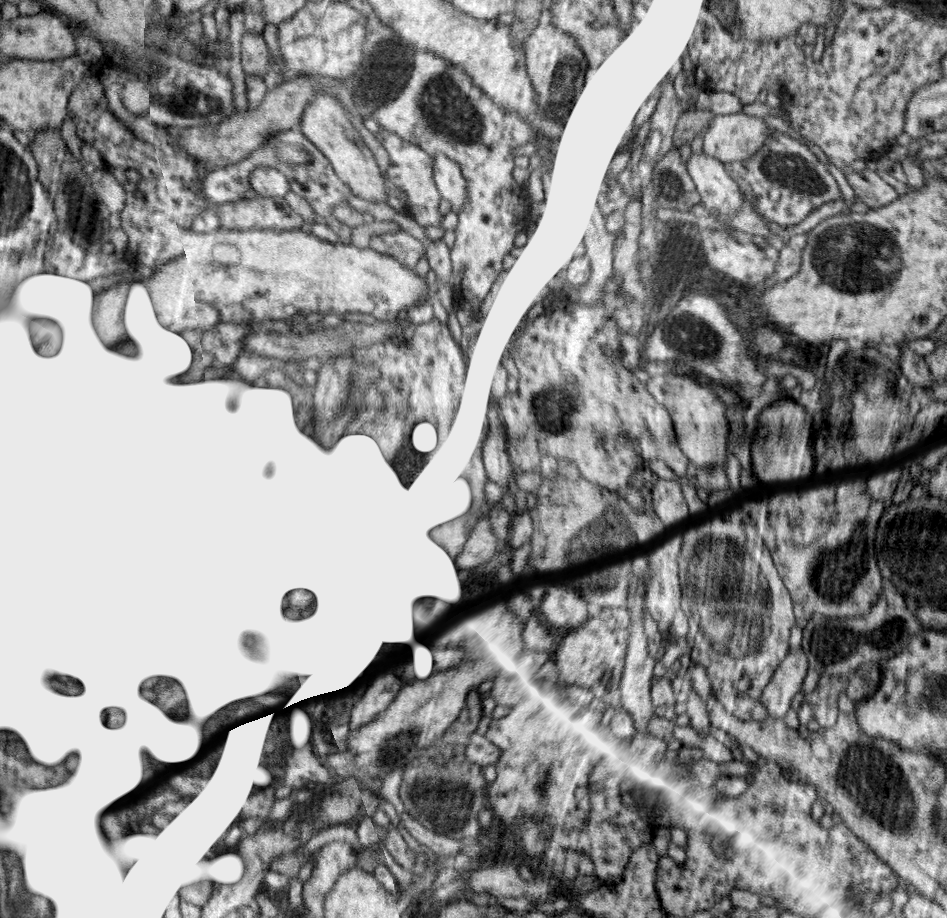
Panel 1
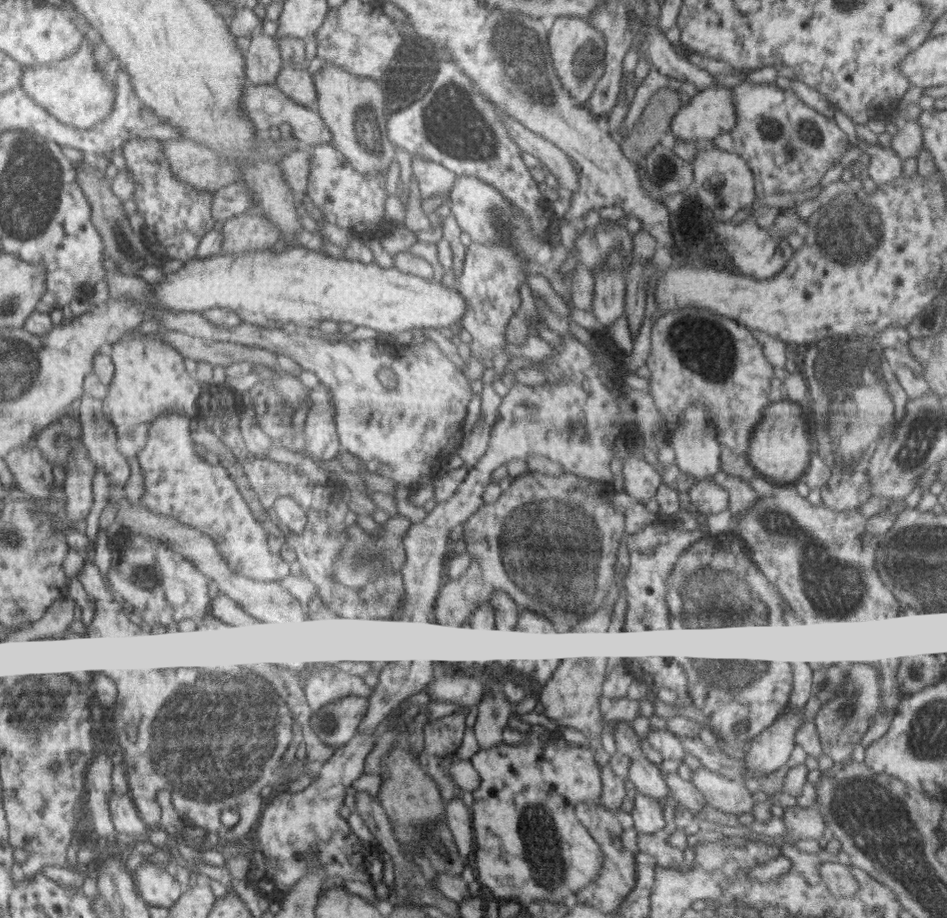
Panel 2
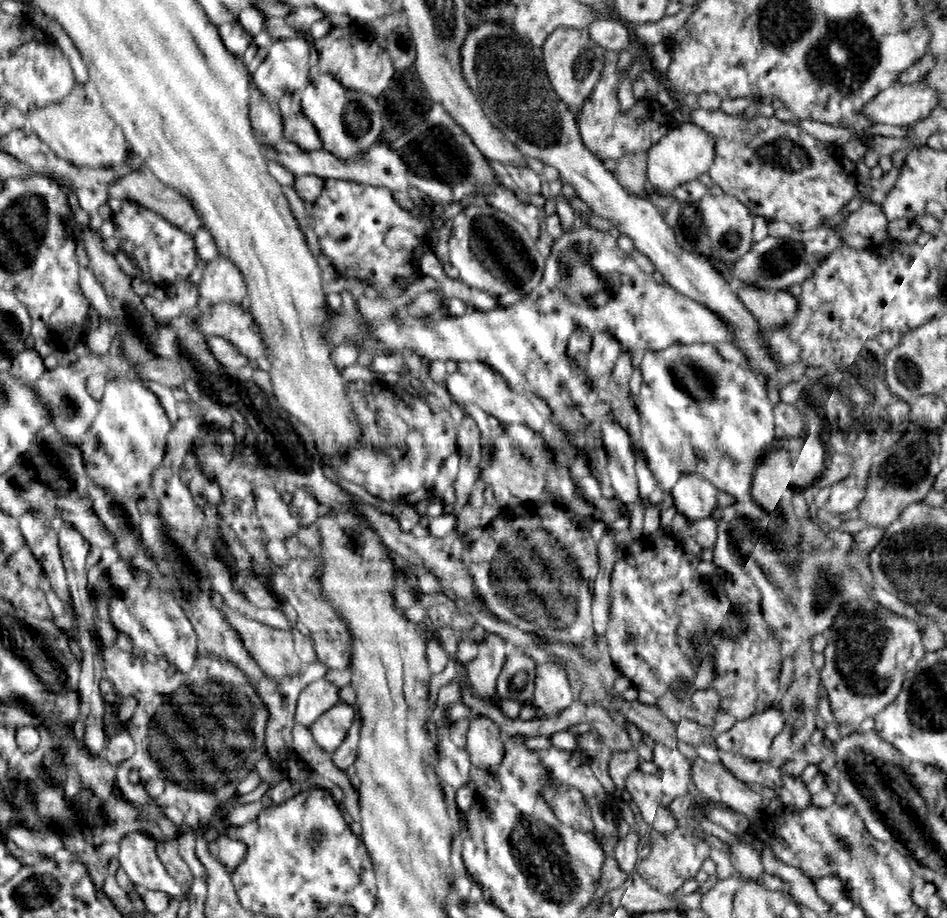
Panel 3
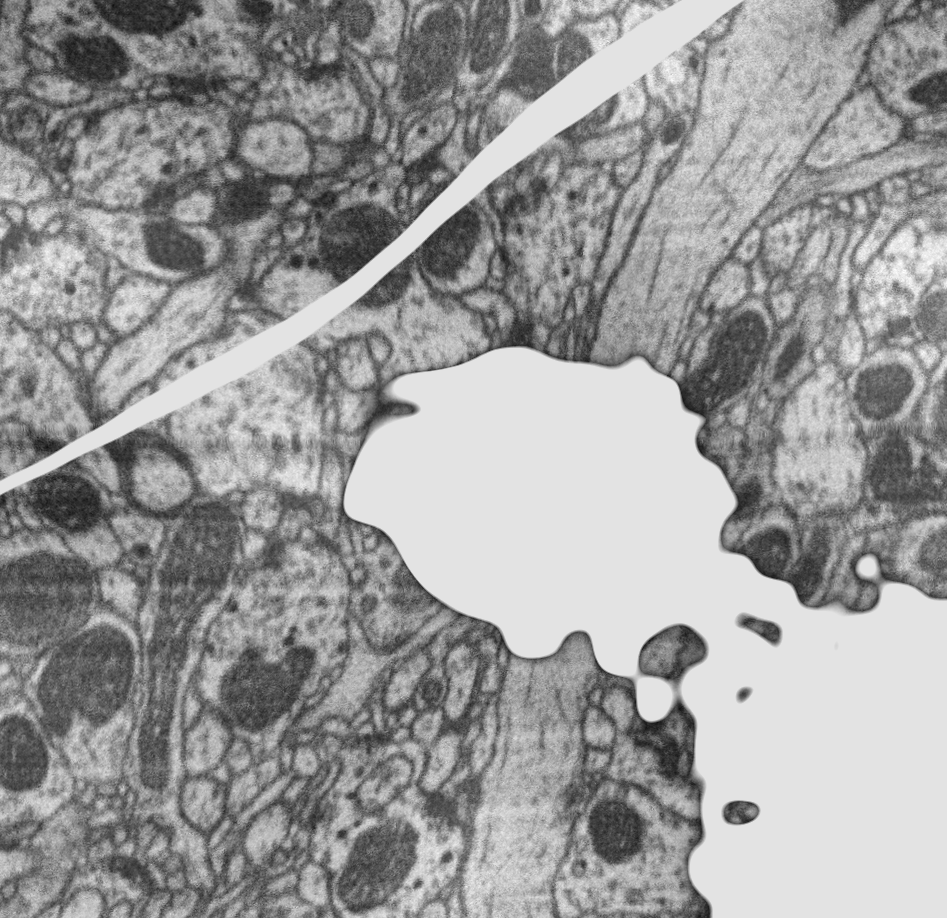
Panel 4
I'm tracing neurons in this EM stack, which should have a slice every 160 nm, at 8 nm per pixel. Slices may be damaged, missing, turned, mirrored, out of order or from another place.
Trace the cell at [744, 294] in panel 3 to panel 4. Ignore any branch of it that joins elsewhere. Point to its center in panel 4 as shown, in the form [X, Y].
[132, 302]

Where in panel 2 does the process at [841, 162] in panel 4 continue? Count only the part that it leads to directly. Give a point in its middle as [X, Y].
[80, 92]

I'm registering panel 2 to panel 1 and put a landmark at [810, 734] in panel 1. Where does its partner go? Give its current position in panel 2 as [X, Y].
[816, 770]

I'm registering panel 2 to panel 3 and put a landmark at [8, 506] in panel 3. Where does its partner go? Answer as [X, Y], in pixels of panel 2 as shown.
[15, 481]

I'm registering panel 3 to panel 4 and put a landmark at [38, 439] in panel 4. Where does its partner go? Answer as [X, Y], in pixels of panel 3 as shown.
[906, 426]

